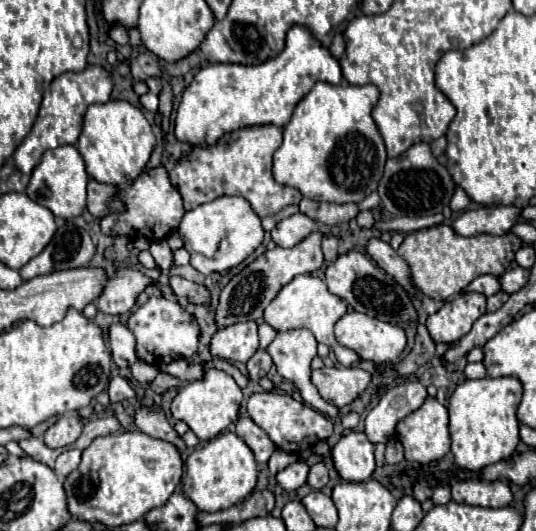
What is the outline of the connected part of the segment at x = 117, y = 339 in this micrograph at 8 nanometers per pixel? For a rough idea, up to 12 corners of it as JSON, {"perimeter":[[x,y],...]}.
{"perimeter":[[110,324],[108,340],[118,368],[130,368],[138,356],[134,334]]}

